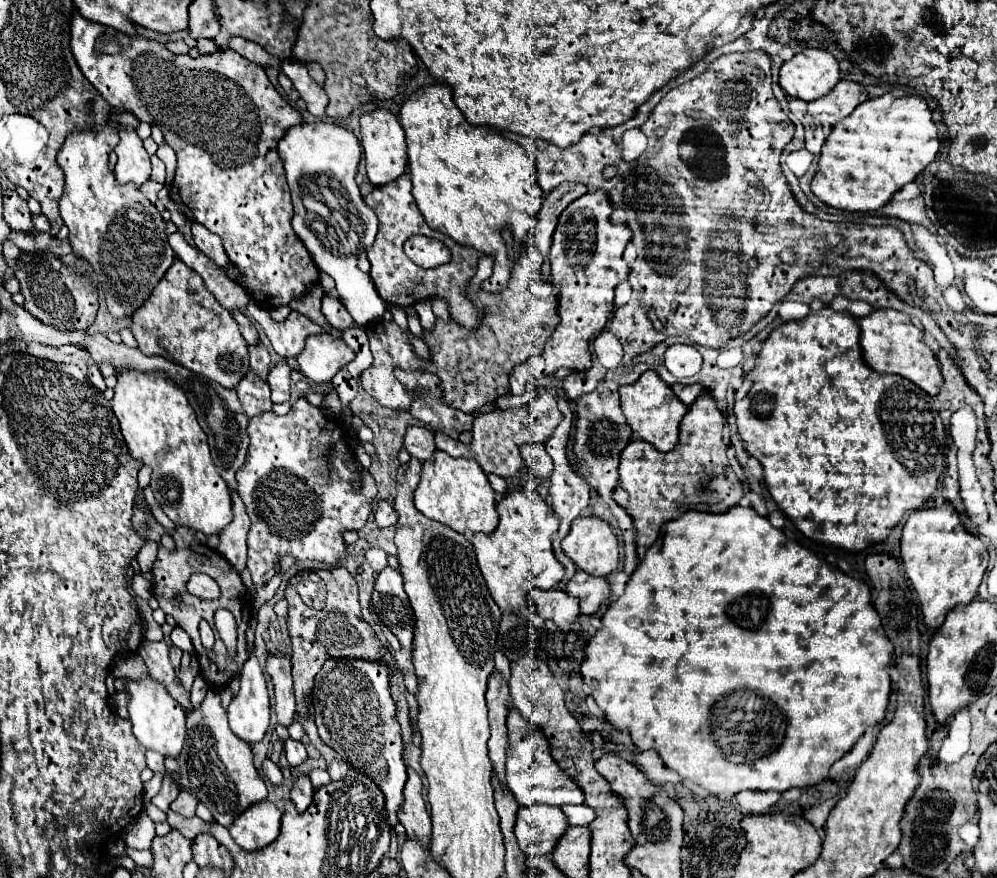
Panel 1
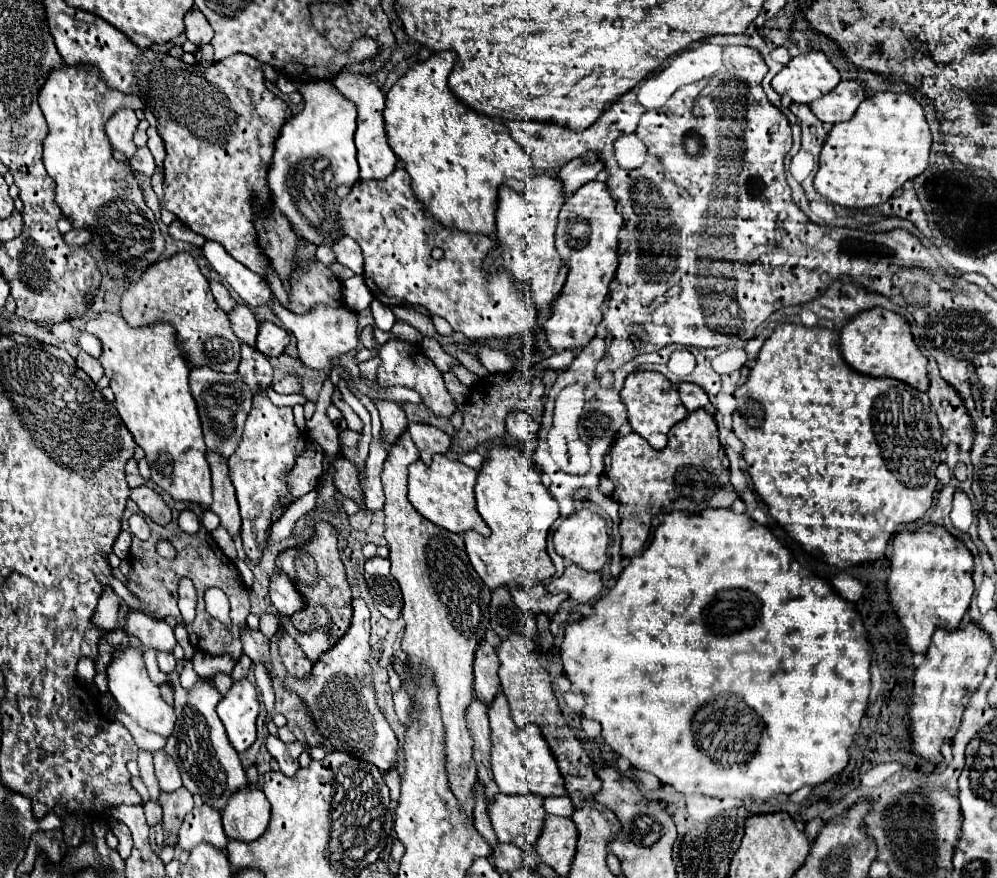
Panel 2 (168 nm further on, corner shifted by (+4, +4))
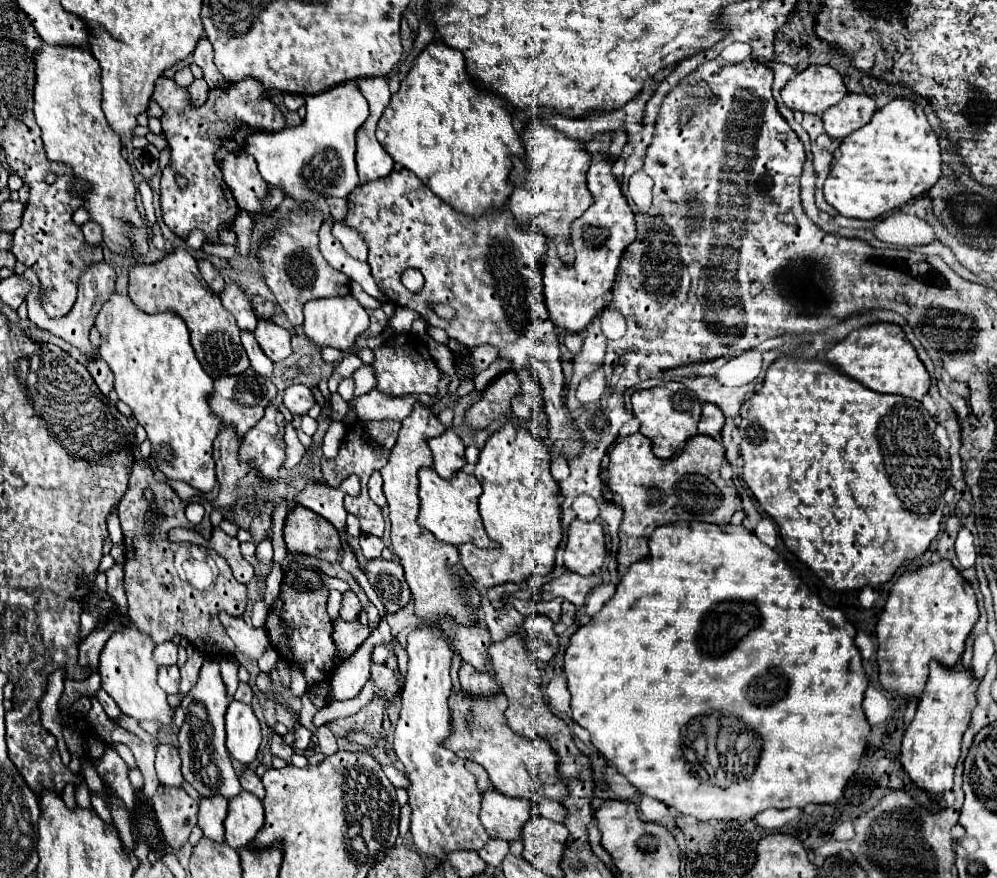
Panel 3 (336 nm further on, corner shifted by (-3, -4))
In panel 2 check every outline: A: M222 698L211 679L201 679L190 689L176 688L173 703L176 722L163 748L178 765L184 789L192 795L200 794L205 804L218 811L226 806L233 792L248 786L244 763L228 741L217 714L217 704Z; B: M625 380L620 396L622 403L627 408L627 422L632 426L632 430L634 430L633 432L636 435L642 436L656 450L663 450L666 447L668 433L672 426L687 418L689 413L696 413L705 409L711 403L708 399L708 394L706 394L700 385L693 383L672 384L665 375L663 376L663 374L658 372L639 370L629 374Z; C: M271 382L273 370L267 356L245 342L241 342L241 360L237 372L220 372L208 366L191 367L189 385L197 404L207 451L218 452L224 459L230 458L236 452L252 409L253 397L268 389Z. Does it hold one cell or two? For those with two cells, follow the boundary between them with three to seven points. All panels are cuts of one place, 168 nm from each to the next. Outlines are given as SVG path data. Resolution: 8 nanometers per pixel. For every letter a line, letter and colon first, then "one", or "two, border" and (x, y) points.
A: one
B: two, border (679, 384), (679, 398), (689, 412)
C: two, border (237, 370), (245, 383), (254, 395)

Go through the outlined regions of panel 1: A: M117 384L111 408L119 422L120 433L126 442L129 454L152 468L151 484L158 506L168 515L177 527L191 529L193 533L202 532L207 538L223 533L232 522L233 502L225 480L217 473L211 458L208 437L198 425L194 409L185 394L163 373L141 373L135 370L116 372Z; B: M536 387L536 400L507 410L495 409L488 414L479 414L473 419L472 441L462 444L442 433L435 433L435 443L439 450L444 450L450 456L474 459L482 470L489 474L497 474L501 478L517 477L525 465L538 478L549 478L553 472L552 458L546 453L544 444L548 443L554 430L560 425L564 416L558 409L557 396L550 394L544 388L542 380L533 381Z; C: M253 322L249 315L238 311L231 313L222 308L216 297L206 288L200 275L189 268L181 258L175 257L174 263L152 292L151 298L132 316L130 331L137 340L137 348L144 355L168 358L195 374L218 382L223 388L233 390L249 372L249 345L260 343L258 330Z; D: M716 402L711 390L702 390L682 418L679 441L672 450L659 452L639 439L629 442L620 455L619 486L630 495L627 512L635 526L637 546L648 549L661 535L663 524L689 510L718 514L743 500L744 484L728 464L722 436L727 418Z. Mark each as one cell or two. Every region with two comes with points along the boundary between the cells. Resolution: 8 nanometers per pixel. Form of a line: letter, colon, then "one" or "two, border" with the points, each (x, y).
A: one
B: two, border (543, 444), (526, 443), (520, 449), (526, 464)
C: two, border (232, 313), (231, 316), (237, 323), (239, 332), (248, 345)
D: one

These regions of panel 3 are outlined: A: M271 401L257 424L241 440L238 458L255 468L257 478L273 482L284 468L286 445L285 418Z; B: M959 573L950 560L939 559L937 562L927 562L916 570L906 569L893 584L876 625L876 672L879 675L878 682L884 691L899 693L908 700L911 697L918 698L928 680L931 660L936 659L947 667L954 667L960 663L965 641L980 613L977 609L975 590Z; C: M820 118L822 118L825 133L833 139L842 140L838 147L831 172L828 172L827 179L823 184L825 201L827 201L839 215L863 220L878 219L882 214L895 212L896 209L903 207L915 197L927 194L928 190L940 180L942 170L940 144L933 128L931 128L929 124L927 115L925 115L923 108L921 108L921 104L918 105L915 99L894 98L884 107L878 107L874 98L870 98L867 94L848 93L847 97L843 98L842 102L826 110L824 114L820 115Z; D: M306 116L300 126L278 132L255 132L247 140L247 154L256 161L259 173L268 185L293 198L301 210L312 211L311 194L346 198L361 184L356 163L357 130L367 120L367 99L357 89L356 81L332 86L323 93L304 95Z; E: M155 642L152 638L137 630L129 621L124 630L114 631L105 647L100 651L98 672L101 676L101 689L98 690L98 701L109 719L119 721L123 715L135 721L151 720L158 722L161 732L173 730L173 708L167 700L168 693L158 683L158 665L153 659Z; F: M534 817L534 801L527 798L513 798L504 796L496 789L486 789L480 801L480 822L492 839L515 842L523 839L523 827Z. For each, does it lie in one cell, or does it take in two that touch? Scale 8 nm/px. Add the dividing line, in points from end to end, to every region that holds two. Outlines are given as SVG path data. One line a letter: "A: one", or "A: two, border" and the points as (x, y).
A: one
B: one
C: two, border (878, 107), (865, 125), (841, 139)
D: one
E: two, border (101, 689), (115, 702), (124, 714)
F: one

